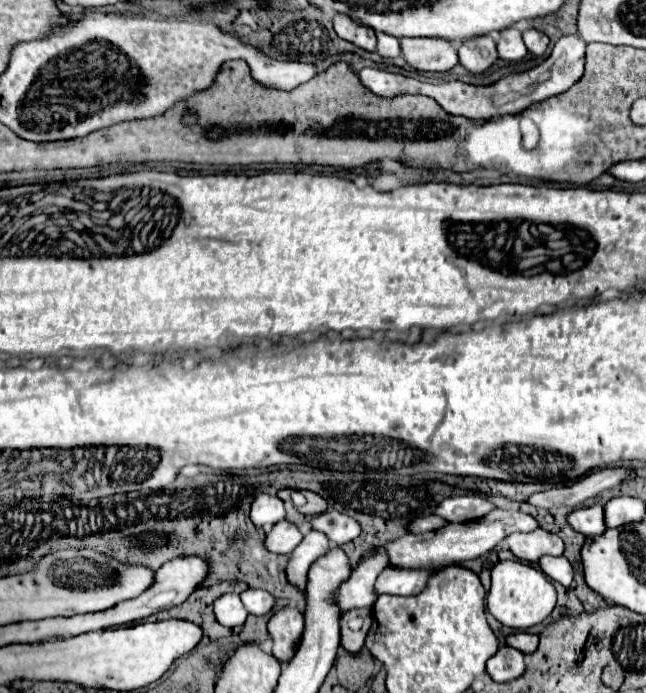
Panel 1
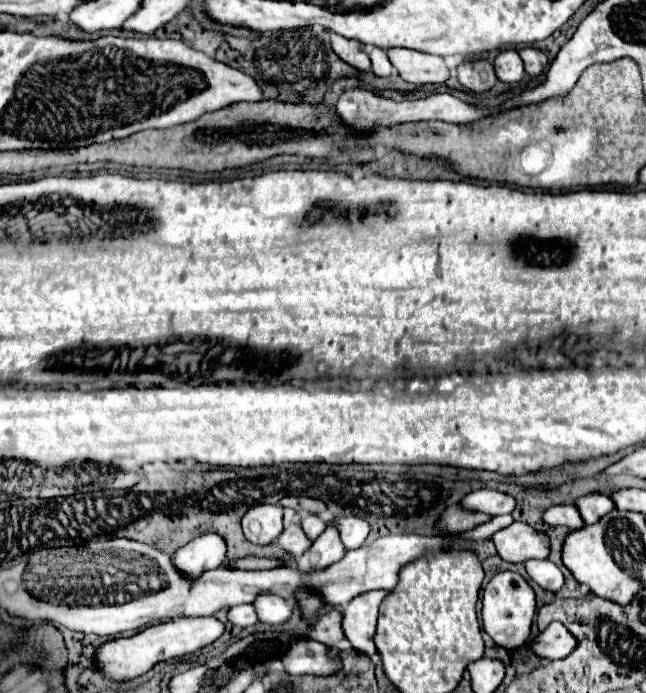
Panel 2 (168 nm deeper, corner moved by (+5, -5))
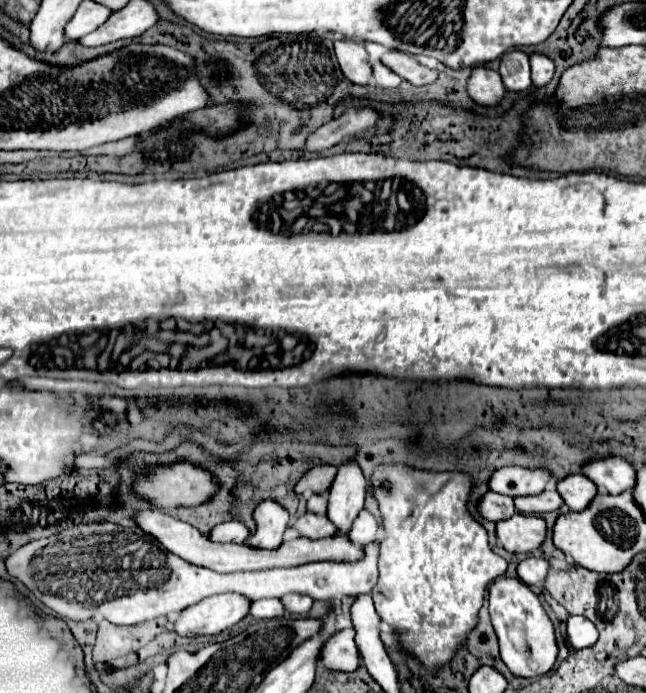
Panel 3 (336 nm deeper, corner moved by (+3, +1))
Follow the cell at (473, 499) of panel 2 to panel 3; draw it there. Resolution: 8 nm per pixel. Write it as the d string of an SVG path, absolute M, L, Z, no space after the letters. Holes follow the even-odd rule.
M503 467L493 473L489 487L495 493L503 495L535 495L547 487L547 483L553 479L553 473L549 469L541 467Z

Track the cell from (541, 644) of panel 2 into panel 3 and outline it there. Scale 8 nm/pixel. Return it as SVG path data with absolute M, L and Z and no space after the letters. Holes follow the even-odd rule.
M569 617L569 621L567 621L567 633L569 633L569 643L575 649L591 647L599 639L597 627L589 619L585 619L585 617Z

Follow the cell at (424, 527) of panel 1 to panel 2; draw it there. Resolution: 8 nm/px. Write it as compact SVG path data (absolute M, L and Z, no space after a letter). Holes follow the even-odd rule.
M451 505L443 511L441 519L437 521L437 529L447 533L463 533L473 529L475 525L485 523L487 519L489 517L485 517L483 513L465 513L459 505Z

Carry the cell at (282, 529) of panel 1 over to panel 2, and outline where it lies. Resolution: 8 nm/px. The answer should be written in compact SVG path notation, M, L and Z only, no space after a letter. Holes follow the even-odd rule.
M299 525L287 527L287 529L279 535L277 543L279 543L279 547L281 547L285 553L289 553L289 555L293 555L293 557L301 557L301 555L305 553L305 549L309 549L309 545L311 545L311 541L305 537L305 533L303 533L303 529L301 529Z

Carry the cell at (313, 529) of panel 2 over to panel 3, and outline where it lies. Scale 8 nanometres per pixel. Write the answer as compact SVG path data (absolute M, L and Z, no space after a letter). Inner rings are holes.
M313 493L307 499L307 509L315 513L325 513L327 511L327 493Z

